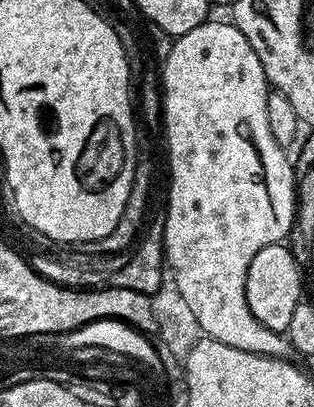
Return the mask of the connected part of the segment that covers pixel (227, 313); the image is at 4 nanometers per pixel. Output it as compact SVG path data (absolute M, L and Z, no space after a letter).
M215 18L209 19L202 26L194 26L194 30L190 30L190 34L182 34L175 37L172 41L172 49L170 50L170 56L162 62L162 133L168 139L168 168L172 171L172 185L168 188L168 213L162 216L164 221L164 254L166 257L166 264L173 268L174 278L176 280L177 288L181 292L181 299L183 300L186 308L189 308L193 312L194 318L197 319L197 324L200 327L201 333L207 339L217 340L222 342L226 346L234 346L234 350L246 350L250 354L258 354L259 356L275 356L277 358L288 358L293 355L292 343L288 341L287 335L282 332L275 332L270 330L266 326L262 326L262 322L258 322L258 318L254 318L254 314L250 310L250 306L246 302L246 274L250 270L250 262L254 262L254 254L258 254L258 250L262 250L266 246L271 244L279 244L285 239L292 231L292 225L294 219L296 219L296 195L297 195L297 173L294 172L294 165L287 160L287 154L285 152L285 145L274 142L274 134L270 134L270 122L266 118L266 102L268 101L268 94L270 91L270 85L266 74L264 73L264 67L262 62L258 62L258 54L254 54L254 46L250 46L250 42L246 42L246 38L242 34L242 30L238 30L236 25L231 22L225 22L223 24L220 20Z

